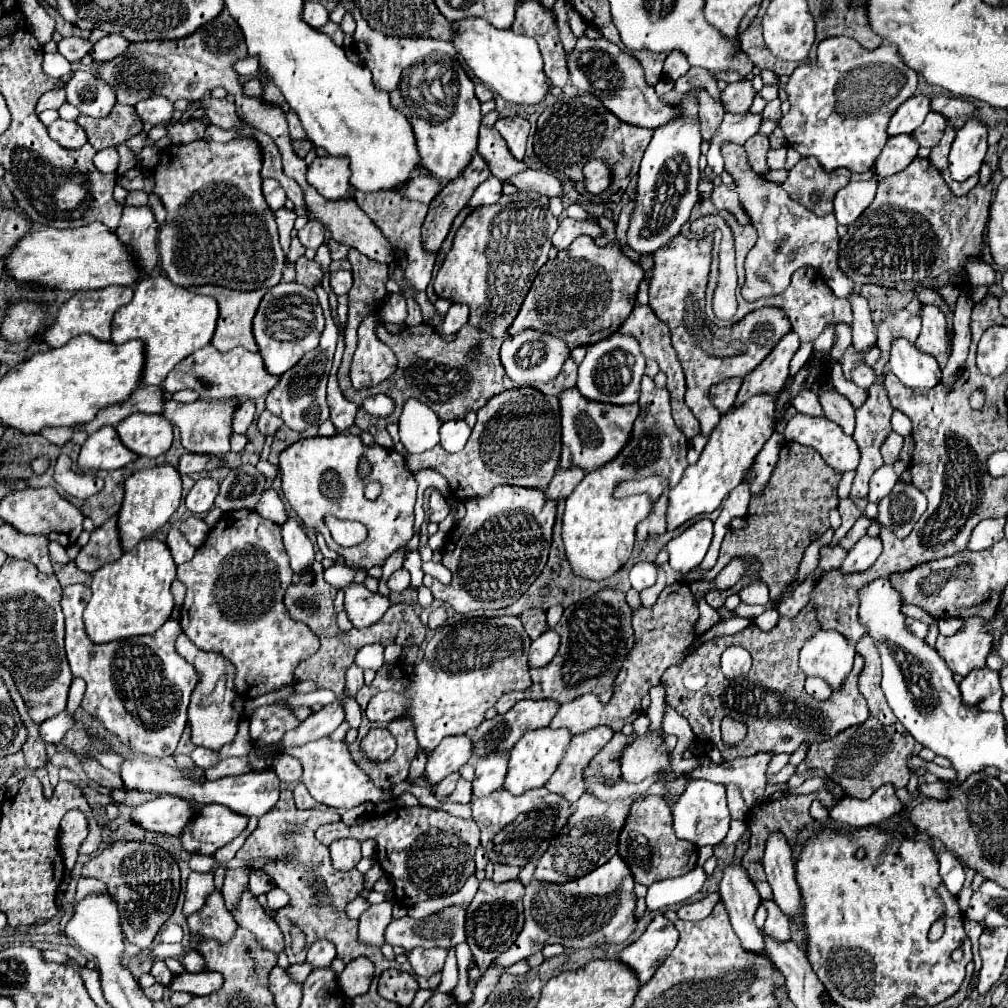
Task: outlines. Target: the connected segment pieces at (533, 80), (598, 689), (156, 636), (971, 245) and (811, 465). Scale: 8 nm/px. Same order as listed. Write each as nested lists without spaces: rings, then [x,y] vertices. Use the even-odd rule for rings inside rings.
[[[465,19],[451,25],[455,29],[453,45],[469,63],[473,73],[489,85],[491,91],[499,93],[509,103],[537,105],[549,93],[547,75],[543,71],[543,59],[537,43],[531,37],[517,35],[511,29],[503,31],[483,19]]]
[[[603,589],[581,603],[569,605],[561,621],[555,625],[555,633],[561,637],[561,647],[555,659],[543,669],[531,669],[533,685],[525,691],[505,693],[495,703],[495,709],[507,713],[519,699],[555,699],[567,703],[583,693],[599,693],[601,701],[609,701],[615,673],[619,673],[623,657],[627,657],[633,645],[629,611],[631,607],[625,601],[625,593],[617,589]]]
[[[69,585],[63,589],[61,607],[65,613],[65,651],[69,667],[75,677],[85,679],[87,691],[81,701],[81,709],[95,717],[111,735],[119,737],[123,745],[131,751],[137,751],[147,757],[165,757],[173,755],[177,741],[187,725],[187,705],[193,687],[197,685],[195,669],[175,651],[175,639],[181,635],[181,625],[177,619],[169,619],[157,633],[127,637],[109,643],[93,643],[85,631],[83,609],[91,599],[91,589],[87,585]]]
[[[915,157],[903,171],[879,181],[875,201],[849,225],[847,235],[839,243],[839,269],[855,283],[875,283],[899,291],[905,289],[905,285],[929,285],[945,271],[963,269],[967,255],[981,255],[981,237],[989,219],[989,199],[991,183],[973,187],[967,197],[955,197],[931,161]]]
[[[795,441],[783,443],[779,463],[771,475],[771,481],[763,497],[749,503],[745,527],[727,531],[715,567],[703,573],[703,577],[705,581],[715,579],[715,575],[719,573],[719,569],[723,569],[727,559],[735,555],[757,555],[761,561],[761,571],[757,575],[743,577],[743,581],[739,581],[727,591],[707,591],[707,603],[711,607],[721,607],[729,595],[739,593],[743,587],[747,587],[747,583],[753,583],[755,579],[767,583],[771,599],[777,599],[781,591],[795,579],[797,567],[801,563],[805,549],[809,547],[811,535],[825,533],[829,529],[829,513],[839,505],[837,497],[839,479],[841,473],[831,469],[815,449],[803,447]]]

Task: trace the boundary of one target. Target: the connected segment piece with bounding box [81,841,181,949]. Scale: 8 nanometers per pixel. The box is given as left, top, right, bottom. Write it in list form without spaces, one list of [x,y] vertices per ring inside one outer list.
[[[115,841],[103,853],[85,863],[81,875],[103,881],[119,903],[125,939],[141,949],[149,949],[161,925],[173,915],[181,891],[179,865],[165,849],[145,841]]]

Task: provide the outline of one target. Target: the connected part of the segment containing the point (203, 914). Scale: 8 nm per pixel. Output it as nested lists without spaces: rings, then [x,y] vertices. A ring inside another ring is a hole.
[[[213,891],[211,897],[207,899],[207,903],[203,905],[203,909],[193,913],[187,921],[189,921],[189,929],[195,937],[199,937],[201,941],[215,939],[221,945],[231,941],[239,927],[235,923],[233,915],[227,911],[219,891]]]

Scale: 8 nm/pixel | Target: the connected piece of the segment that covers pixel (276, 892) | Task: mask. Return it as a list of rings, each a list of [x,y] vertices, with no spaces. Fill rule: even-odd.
[[[275,887],[275,889],[271,889],[271,893],[267,893],[267,905],[271,909],[279,909],[279,907],[283,907],[287,903],[289,903],[289,895],[283,889]]]

